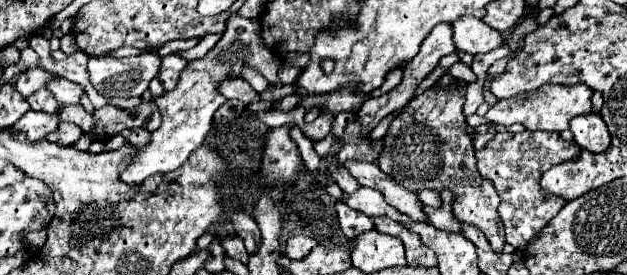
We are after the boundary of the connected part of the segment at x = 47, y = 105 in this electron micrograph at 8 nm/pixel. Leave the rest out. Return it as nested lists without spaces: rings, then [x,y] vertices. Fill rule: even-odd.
[[[47,89],[35,91],[35,95],[29,95],[27,101],[29,101],[29,105],[31,105],[33,111],[47,111],[47,113],[59,111],[59,103],[55,101],[55,97]]]

